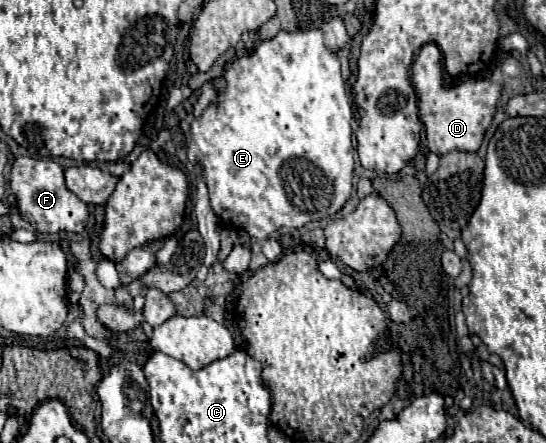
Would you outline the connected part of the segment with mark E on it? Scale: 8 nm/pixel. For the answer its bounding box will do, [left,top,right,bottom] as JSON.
[187,28,353,238]

